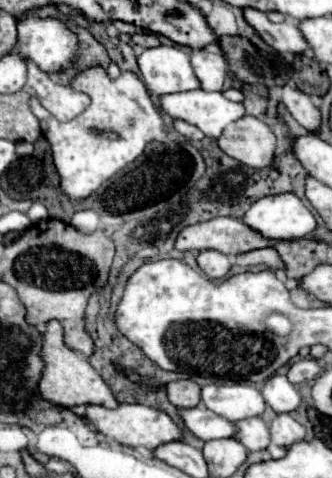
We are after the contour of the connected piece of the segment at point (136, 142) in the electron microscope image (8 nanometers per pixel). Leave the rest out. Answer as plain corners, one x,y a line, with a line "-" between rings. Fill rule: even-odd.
92,65
80,73
76,73
72,77
72,87
76,91
84,91
86,95
90,95
92,103
90,107
80,113
78,117
74,117
74,121
68,121
68,123
60,123
56,121
42,105
36,97
30,97
30,109
32,113
38,117
40,121
40,129
42,129
42,135
48,139
50,147
52,147
52,155
54,155
54,165
58,169
58,175
60,175
60,187
62,191
72,197
72,199
84,199
88,195
92,195
104,181
108,181
112,175
116,175
120,169
124,169
128,163
132,163
136,157
140,157
146,149
146,145
150,141
164,141
168,137
168,131
164,129
164,121
162,121
162,115
160,111
154,107
144,83
140,81
140,77
132,71
122,71
116,79
108,77
106,69
102,65
-
106,133
114,133
112,139
106,137

